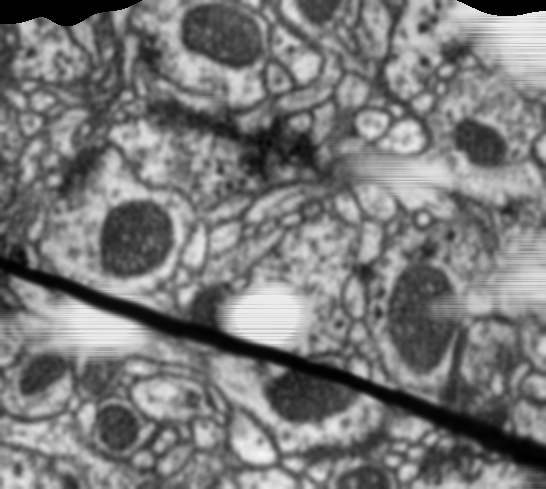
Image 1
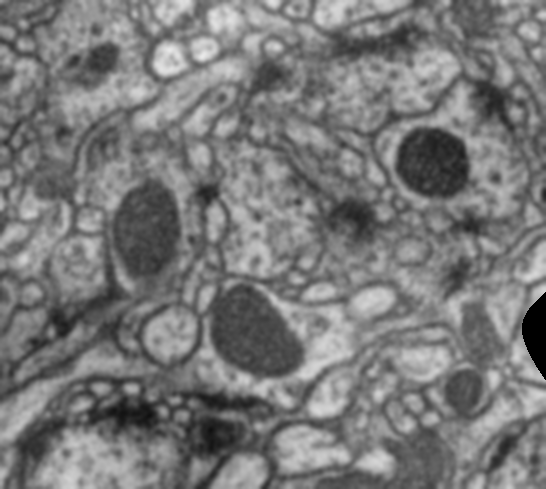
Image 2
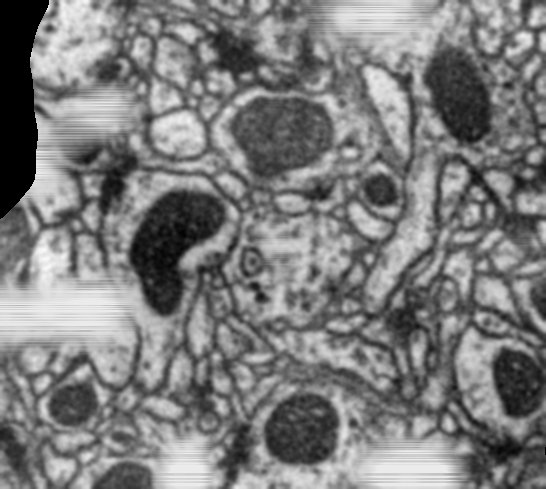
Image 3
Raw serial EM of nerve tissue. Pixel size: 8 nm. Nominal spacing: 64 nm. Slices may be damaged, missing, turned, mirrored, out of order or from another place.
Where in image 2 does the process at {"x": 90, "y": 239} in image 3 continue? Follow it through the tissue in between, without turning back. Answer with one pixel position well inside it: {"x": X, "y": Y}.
{"x": 331, "y": 396}

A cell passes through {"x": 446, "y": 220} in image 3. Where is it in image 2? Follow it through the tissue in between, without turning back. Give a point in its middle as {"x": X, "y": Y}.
{"x": 170, "y": 58}

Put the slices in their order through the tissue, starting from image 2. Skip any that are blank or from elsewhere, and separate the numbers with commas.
2, 1, 3

